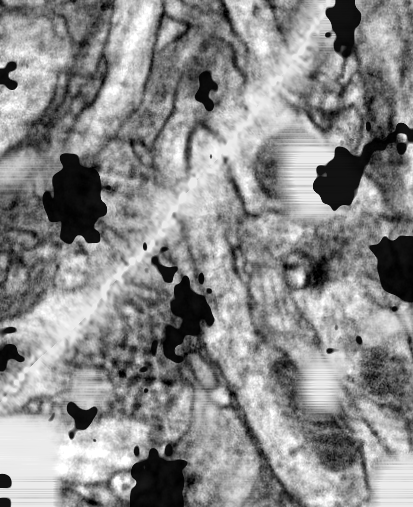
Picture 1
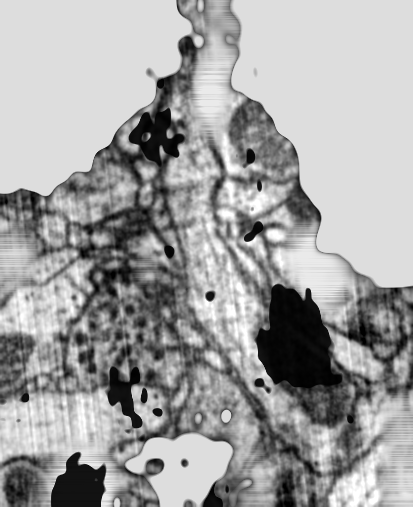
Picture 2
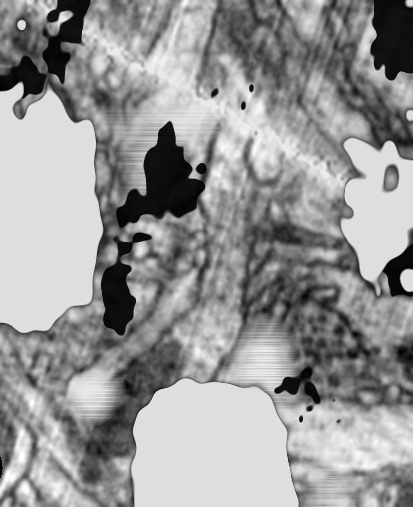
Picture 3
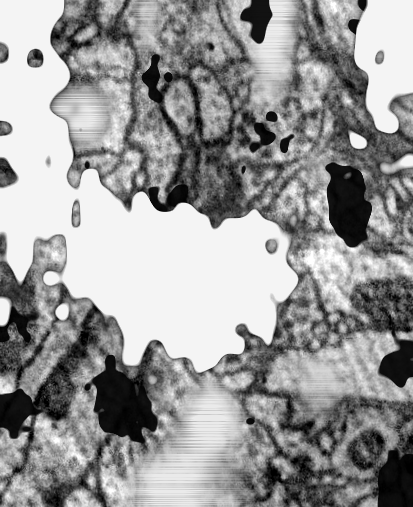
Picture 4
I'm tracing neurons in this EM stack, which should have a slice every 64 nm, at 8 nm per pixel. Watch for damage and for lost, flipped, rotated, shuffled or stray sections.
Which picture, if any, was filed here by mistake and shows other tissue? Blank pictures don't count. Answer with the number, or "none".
none

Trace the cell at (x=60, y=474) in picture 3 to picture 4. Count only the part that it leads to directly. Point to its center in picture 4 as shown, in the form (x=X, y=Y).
(x=79, y=504)

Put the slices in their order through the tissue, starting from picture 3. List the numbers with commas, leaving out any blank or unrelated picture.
3, 2, 1, 4

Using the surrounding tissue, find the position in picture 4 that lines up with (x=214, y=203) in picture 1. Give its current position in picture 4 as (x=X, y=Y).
(x=152, y=141)

